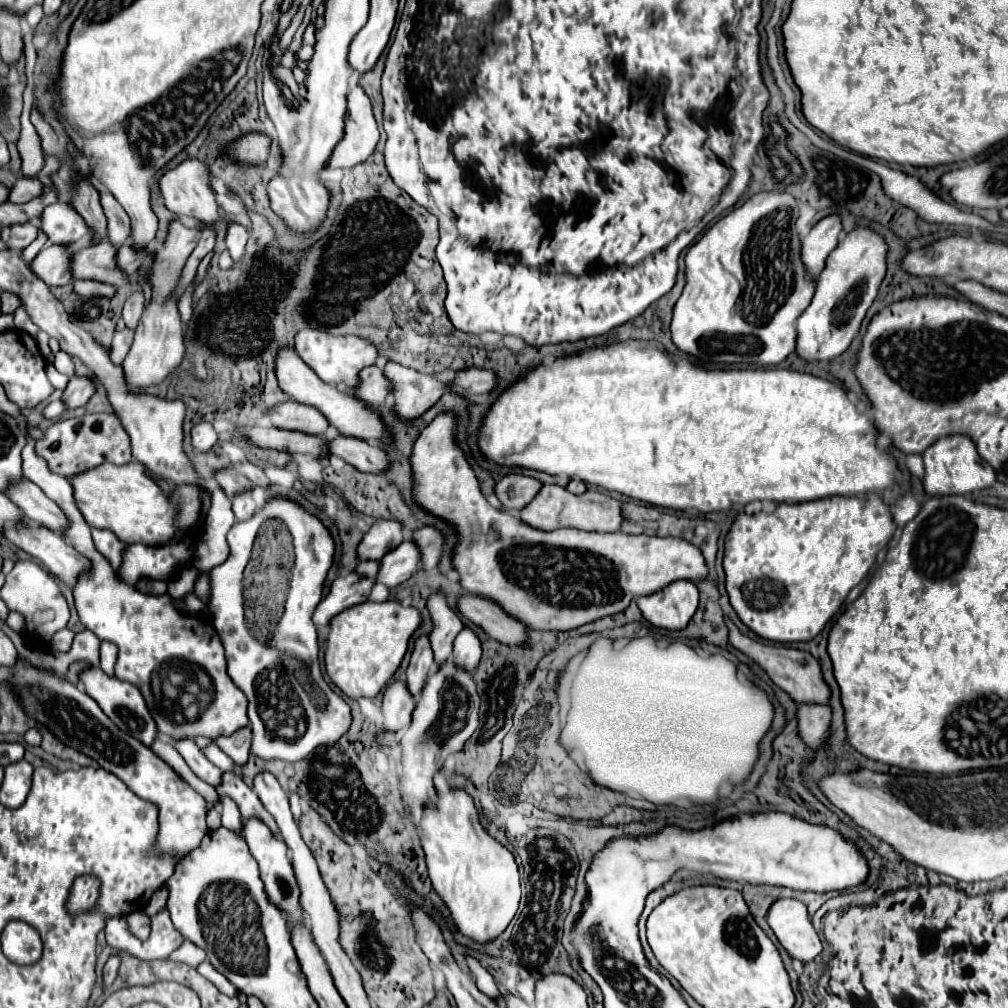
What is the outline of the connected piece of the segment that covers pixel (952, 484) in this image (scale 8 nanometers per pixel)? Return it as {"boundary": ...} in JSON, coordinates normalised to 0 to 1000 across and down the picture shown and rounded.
{"boundary":[[[938,432],[915,449],[919,471],[915,475],[921,491],[956,491],[968,485],[980,485],[988,477],[988,467],[978,459],[960,432]]]}

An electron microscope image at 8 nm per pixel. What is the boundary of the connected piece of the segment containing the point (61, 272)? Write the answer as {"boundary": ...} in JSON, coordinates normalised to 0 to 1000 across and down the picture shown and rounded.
{"boundary":[[[48,243],[30,261],[34,273],[38,273],[48,285],[67,283],[69,273],[69,247],[65,243]]]}

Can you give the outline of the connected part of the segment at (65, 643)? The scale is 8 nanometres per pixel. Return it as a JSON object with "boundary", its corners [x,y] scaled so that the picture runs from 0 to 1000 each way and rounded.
{"boundary":[[[62,624],[62,626],[58,626],[58,628],[50,634],[50,642],[56,644],[56,646],[67,646],[73,632],[74,628],[69,626],[69,624]]]}

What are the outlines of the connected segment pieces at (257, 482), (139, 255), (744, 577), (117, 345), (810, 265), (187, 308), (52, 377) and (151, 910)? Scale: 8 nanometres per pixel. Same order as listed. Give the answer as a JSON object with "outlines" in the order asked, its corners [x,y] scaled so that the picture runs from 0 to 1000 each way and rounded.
{"outlines":[[[[238,459],[234,463],[216,467],[212,475],[216,477],[218,485],[222,487],[222,491],[226,495],[230,495],[246,485],[254,485],[254,483],[268,485],[268,475],[262,471],[262,467],[248,459]]],[[[121,243],[115,247],[115,263],[125,273],[133,273],[139,263],[149,263],[151,257],[153,257],[153,251],[147,251],[145,247],[133,249],[129,243]]],[[[863,489],[863,491],[855,491],[855,493],[817,493],[817,495],[810,495],[804,499],[774,499],[770,501],[768,509],[738,509],[734,507],[724,523],[724,527],[720,529],[720,537],[718,537],[718,568],[720,568],[720,586],[724,592],[724,600],[728,602],[730,610],[734,612],[734,616],[746,624],[750,630],[754,630],[756,634],[764,634],[764,636],[772,636],[772,638],[790,638],[790,636],[804,636],[808,634],[817,620],[823,616],[823,612],[833,604],[833,600],[837,598],[839,590],[843,588],[843,584],[847,580],[851,580],[863,566],[863,563],[869,557],[869,551],[873,545],[879,543],[879,539],[883,537],[885,529],[887,529],[889,521],[885,517],[885,509],[881,505],[881,501],[877,501],[875,493],[871,489]]],[[[127,324],[121,326],[121,328],[115,328],[113,332],[113,338],[111,338],[111,346],[109,346],[109,354],[113,360],[121,360],[129,342],[131,342],[131,334],[133,334],[133,328],[129,328]]],[[[825,211],[817,217],[813,217],[804,231],[796,239],[796,259],[800,263],[800,269],[806,277],[810,277],[817,265],[819,255],[827,249],[831,243],[831,235],[835,229],[835,217],[831,211]]],[[[190,280],[183,289],[183,293],[181,293],[181,297],[179,297],[179,313],[181,313],[181,320],[185,322],[187,318],[188,318],[188,309],[190,309],[190,289],[192,280]]],[[[46,362],[46,370],[48,370],[48,378],[50,378],[56,386],[63,386],[63,384],[67,382],[67,374],[62,372],[62,370],[58,370],[58,368],[54,366],[54,362]]],[[[163,876],[163,878],[159,880],[159,884],[153,884],[153,888],[149,890],[149,894],[147,894],[147,898],[145,898],[145,906],[151,910],[151,908],[163,904],[163,902],[165,902],[165,892],[167,892],[167,878]]]]}

